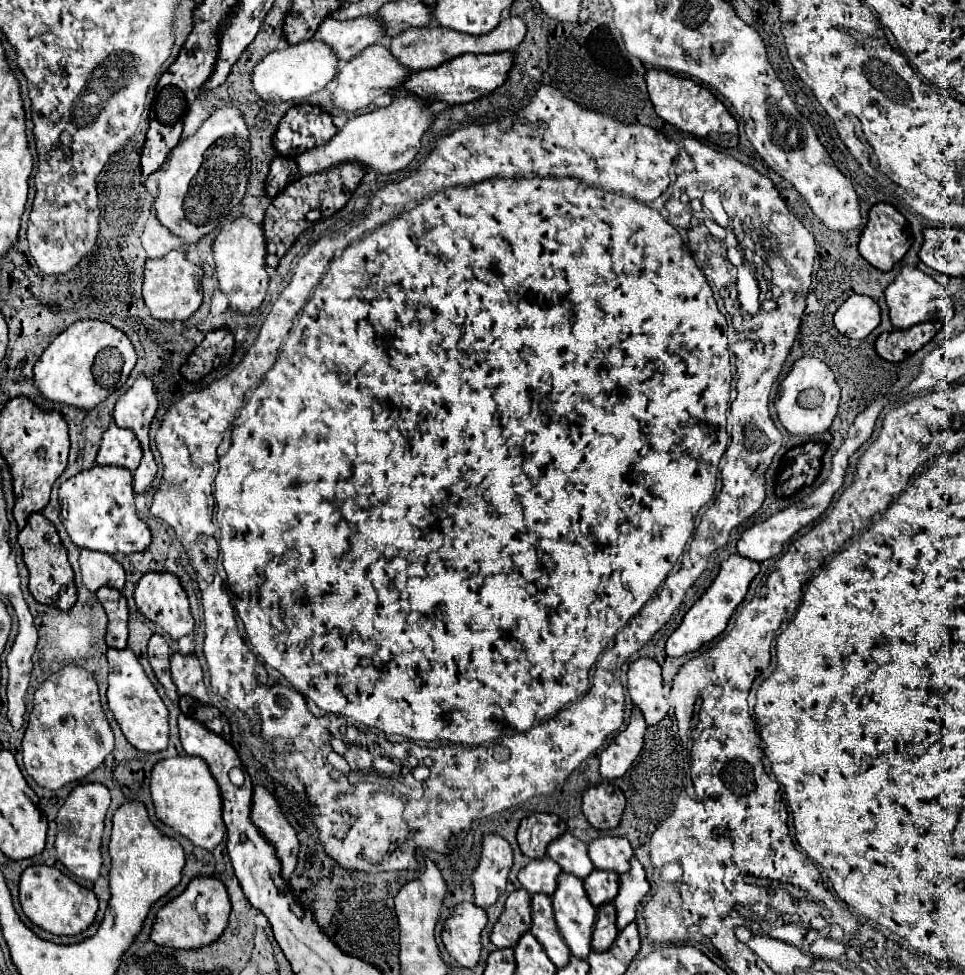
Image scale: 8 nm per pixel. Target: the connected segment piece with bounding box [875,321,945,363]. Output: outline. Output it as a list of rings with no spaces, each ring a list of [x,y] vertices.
[[[935,321],[935,323],[919,323],[909,329],[895,329],[891,333],[881,333],[875,351],[891,363],[899,363],[907,357],[911,357],[915,351],[919,351],[925,343],[931,341],[931,337],[943,327],[945,323]]]

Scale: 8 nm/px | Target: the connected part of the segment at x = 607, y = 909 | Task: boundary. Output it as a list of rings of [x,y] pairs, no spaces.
[[[605,903],[597,911],[597,923],[595,923],[591,945],[595,951],[607,951],[607,947],[615,943],[617,935],[619,935],[619,929],[615,927],[615,907],[613,903]]]

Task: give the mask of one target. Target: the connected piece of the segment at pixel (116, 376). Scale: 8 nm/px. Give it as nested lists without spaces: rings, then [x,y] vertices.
[[[87,319],[67,327],[43,351],[33,367],[33,381],[47,401],[91,411],[127,381],[135,361],[137,355],[123,331],[111,327],[109,323]]]

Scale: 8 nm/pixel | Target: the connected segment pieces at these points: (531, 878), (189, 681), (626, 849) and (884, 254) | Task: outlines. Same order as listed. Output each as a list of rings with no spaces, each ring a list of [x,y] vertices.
[[[543,857],[539,861],[529,861],[519,871],[519,881],[531,895],[535,893],[553,895],[559,873],[561,873],[561,867],[555,861],[551,861],[551,857]]]
[[[171,655],[171,677],[179,695],[189,695],[203,705],[209,705],[207,689],[203,683],[203,669],[195,655]]]
[[[599,837],[589,843],[589,857],[597,869],[627,873],[629,859],[633,859],[633,847],[621,837]]]
[[[877,203],[869,211],[869,223],[861,231],[859,253],[879,271],[891,271],[909,251],[911,239],[905,217],[889,203]]]

